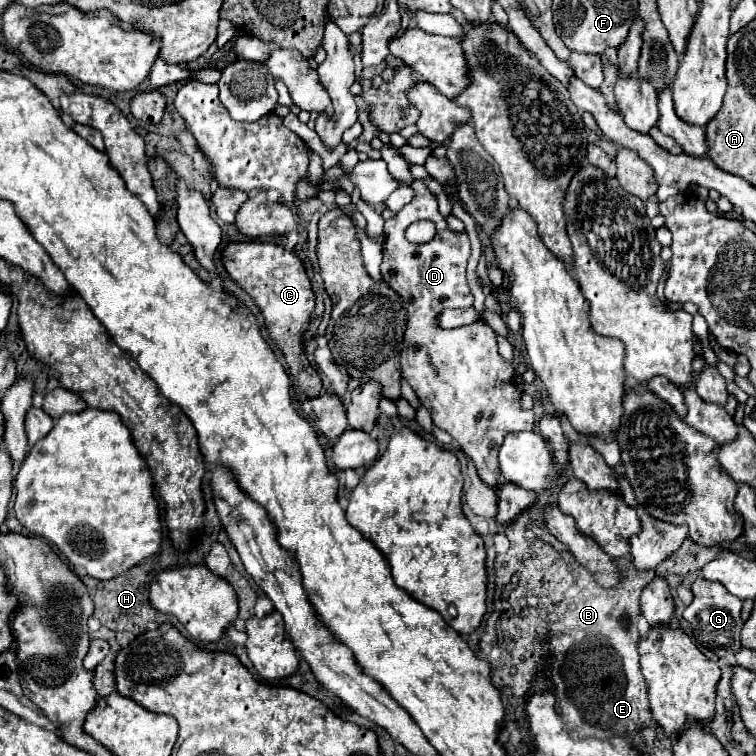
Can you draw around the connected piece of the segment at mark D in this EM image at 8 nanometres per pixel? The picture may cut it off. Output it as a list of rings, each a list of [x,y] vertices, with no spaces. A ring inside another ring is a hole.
[[[414,180],[412,184],[416,198],[414,204],[408,204],[398,212],[392,220],[386,220],[384,232],[384,260],[380,264],[380,272],[384,282],[394,288],[400,298],[402,306],[408,312],[408,326],[404,332],[404,344],[402,344],[402,376],[412,386],[416,396],[420,398],[422,406],[432,414],[432,420],[438,428],[446,430],[464,450],[464,454],[474,462],[478,476],[486,486],[496,490],[500,486],[500,466],[498,466],[498,450],[502,446],[502,440],[508,432],[522,432],[522,430],[534,430],[534,412],[524,412],[520,406],[522,390],[518,390],[514,382],[514,368],[502,356],[498,354],[496,346],[496,334],[490,326],[484,322],[474,322],[464,328],[444,330],[438,324],[438,314],[446,308],[470,308],[474,304],[474,296],[470,292],[468,280],[466,280],[466,262],[470,256],[470,242],[464,232],[454,232],[448,228],[446,218],[438,212],[436,196],[426,188],[424,182]],[[416,220],[430,220],[436,224],[436,234],[426,244],[414,244],[408,242],[404,232],[406,228]]]

